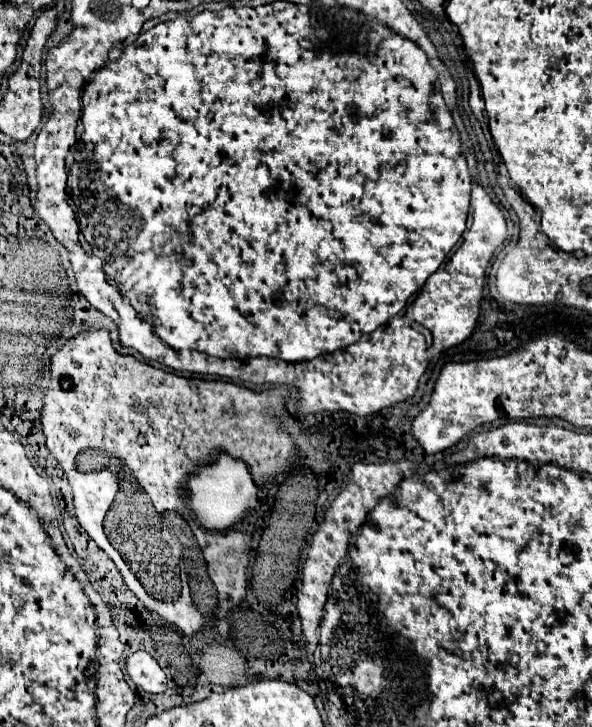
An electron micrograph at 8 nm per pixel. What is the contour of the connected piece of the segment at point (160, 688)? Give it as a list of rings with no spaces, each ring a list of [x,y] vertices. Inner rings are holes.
[[[136,651],[126,659],[126,669],[138,689],[148,693],[164,693],[168,687],[168,677],[146,651]]]

